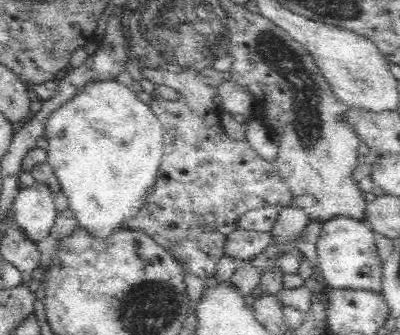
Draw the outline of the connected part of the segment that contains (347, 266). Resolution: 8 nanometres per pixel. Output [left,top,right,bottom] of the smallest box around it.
[317,217,383,292]

